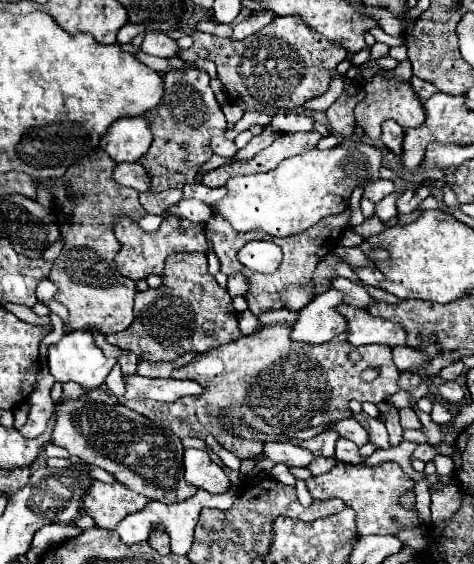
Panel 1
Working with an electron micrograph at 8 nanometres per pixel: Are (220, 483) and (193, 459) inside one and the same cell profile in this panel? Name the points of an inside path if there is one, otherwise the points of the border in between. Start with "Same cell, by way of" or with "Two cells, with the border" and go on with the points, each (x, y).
Same cell, by way of (210, 480)

